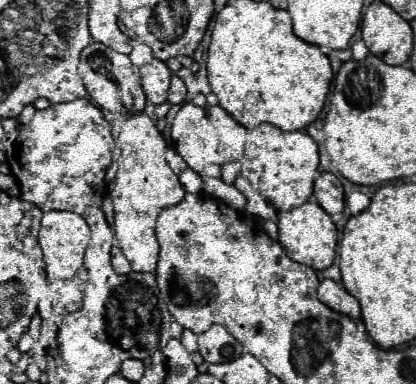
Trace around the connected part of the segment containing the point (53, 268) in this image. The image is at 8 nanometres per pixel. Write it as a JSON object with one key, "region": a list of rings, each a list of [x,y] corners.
{"region":[[[72,211],[44,213],[40,227],[40,245],[44,251],[46,271],[52,279],[70,279],[84,265],[84,253],[88,249],[88,243],[90,243],[90,227],[80,215]]]}

